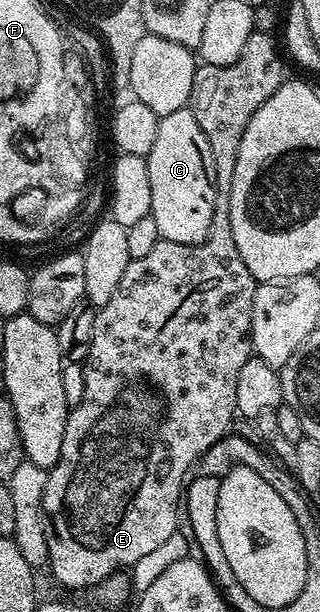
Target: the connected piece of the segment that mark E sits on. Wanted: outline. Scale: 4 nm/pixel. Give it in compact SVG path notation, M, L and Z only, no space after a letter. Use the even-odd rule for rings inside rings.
M256 30L248 38L248 42L244 42L244 50L240 54L240 58L236 58L236 62L232 62L228 66L212 66L211 64L199 63L194 69L194 77L192 78L192 94L190 95L189 109L192 118L196 118L200 130L204 130L204 138L208 138L208 150L212 150L212 166L214 167L214 186L217 188L216 206L212 214L212 226L208 238L202 244L177 244L176 242L168 242L160 239L156 242L156 246L152 246L152 250L144 258L136 258L128 262L128 270L124 270L124 274L120 277L120 283L116 285L116 294L112 294L111 300L102 308L97 309L94 313L94 325L92 326L92 342L90 349L84 361L84 398L76 407L69 409L66 417L66 425L64 426L64 442L60 446L60 458L54 463L53 468L49 469L46 474L46 485L44 486L44 498L42 499L42 514L48 521L49 531L52 538L48 542L48 554L50 562L48 572L54 575L54 580L58 584L63 584L66 588L87 588L93 589L102 580L108 579L110 576L121 573L123 570L130 570L140 558L151 553L152 550L158 549L172 534L179 531L178 512L180 516L180 505L184 500L184 481L187 479L186 471L190 467L192 469L199 463L201 457L214 443L225 437L231 431L232 425L236 420L238 407L236 406L236 374L240 374L240 366L244 366L244 362L248 362L248 358L252 354L252 345L250 342L250 327L252 326L252 302L254 301L254 290L256 281L254 275L248 270L248 266L244 266L244 258L240 258L240 250L236 250L236 238L232 238L232 226L230 225L230 191L232 190L232 174L236 174L236 154L240 154L240 138L244 138L244 130L248 130L248 122L252 122L252 114L256 114L256 110L260 110L260 106L264 106L264 102L268 102L268 98L272 98L272 94L276 94L276 90L280 90L280 86L287 79L288 73L282 65L284 61L283 53L280 51L280 44L277 39L274 40L268 33L262 30Z

